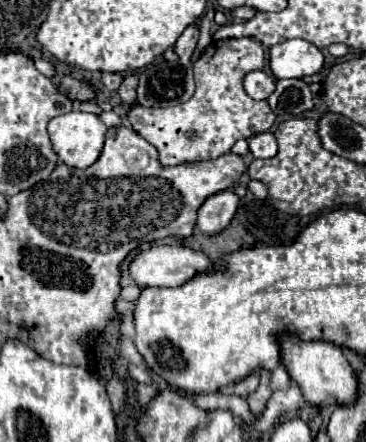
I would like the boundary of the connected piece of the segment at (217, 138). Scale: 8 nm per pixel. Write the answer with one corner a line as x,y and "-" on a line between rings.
254,38
214,40
198,62
194,62
196,92
188,102
172,108
134,106
128,112
128,120
132,128
158,150
164,166
216,160
228,154
236,140
266,132
276,120
268,102
252,100
242,88
244,74
250,70
260,70
262,66
264,50

